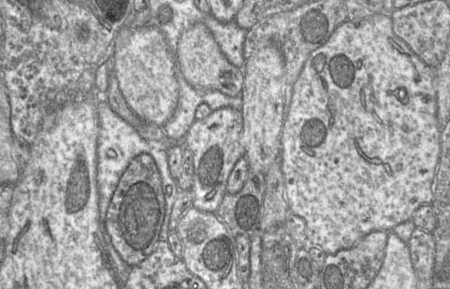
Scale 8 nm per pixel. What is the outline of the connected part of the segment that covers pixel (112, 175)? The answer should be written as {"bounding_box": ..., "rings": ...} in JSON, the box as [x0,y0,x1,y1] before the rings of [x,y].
{"bounding_box":[97,94,181,241],"rings":[[[107,94],[100,95],[100,100],[97,104],[97,113],[99,121],[99,132],[97,137],[97,188],[99,193],[100,229],[103,236],[107,234],[104,225],[106,211],[122,174],[134,157],[146,153],[151,155],[154,159],[161,177],[165,197],[165,216],[164,226],[160,232],[160,239],[166,241],[170,232],[169,221],[172,207],[178,193],[181,191],[176,184],[176,179],[172,177],[169,170],[167,147],[160,142],[147,141],[142,138],[133,126],[123,120],[110,108],[107,101]]]}

